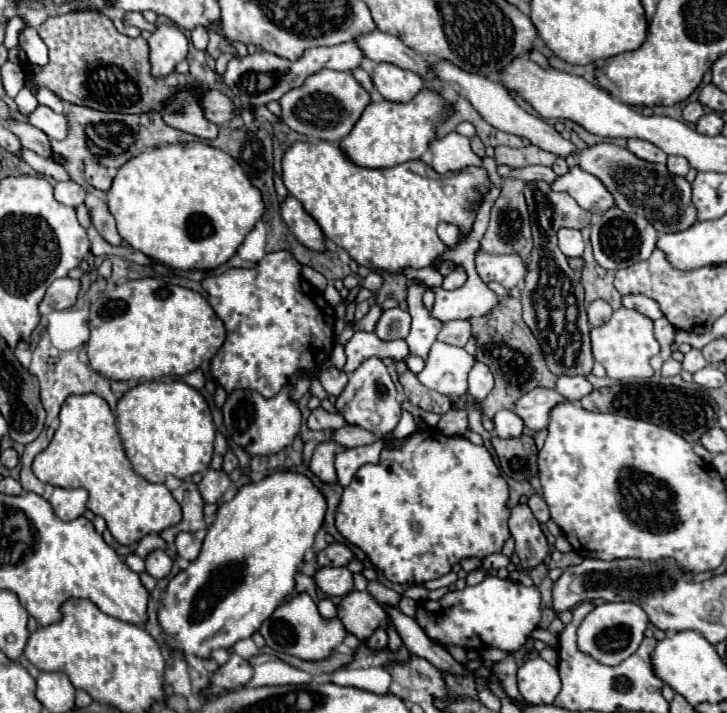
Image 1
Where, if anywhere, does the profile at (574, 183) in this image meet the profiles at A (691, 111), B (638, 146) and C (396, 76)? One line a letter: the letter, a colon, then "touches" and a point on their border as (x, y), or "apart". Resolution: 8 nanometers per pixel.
A: apart
B: apart
C: apart

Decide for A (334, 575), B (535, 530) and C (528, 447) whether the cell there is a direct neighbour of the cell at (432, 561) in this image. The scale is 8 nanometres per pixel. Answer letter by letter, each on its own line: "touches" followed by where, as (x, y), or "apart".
A: apart
B: touches (507, 523)
C: touches (499, 471)

